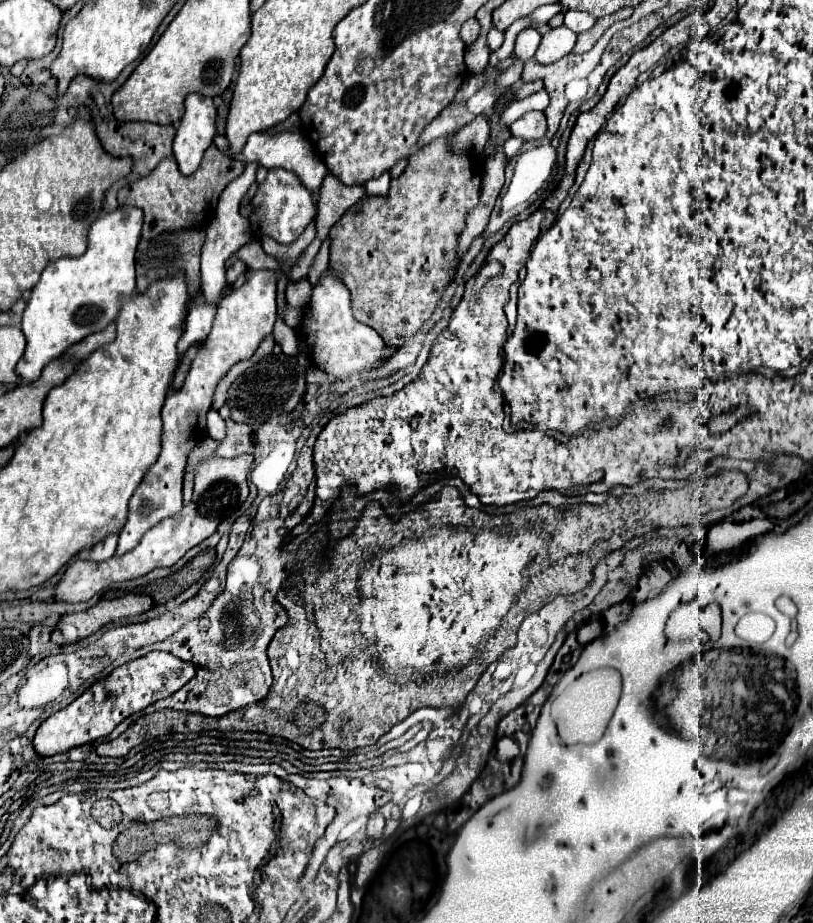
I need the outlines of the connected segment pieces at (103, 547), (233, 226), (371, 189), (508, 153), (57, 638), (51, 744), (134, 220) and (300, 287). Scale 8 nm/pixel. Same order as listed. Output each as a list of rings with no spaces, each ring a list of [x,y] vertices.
[[[109,533],[103,541],[99,541],[97,545],[93,545],[91,559],[103,561],[103,559],[113,557],[115,555],[115,549],[117,549],[117,539],[119,539],[119,533]]]
[[[247,163],[243,175],[239,175],[239,179],[235,179],[227,185],[227,191],[223,191],[223,195],[219,199],[215,219],[211,221],[211,225],[207,229],[207,237],[205,237],[205,243],[201,249],[201,289],[203,289],[203,295],[209,303],[219,303],[219,299],[221,299],[221,293],[225,289],[225,263],[227,263],[227,259],[251,239],[251,225],[247,219],[243,219],[239,215],[239,203],[245,197],[251,183],[255,181],[257,167],[259,167],[257,163]]]
[[[383,173],[381,177],[367,181],[365,183],[365,193],[369,197],[383,197],[383,195],[387,195],[387,191],[389,191],[389,179],[391,179],[389,173]]]
[[[509,137],[509,139],[505,141],[505,145],[503,145],[503,153],[505,153],[505,157],[507,157],[507,159],[515,157],[515,155],[519,153],[521,145],[523,145],[523,141],[521,141],[521,139],[515,139],[515,137]]]
[[[123,595],[119,599],[101,599],[97,605],[93,605],[87,611],[81,613],[67,613],[59,619],[57,629],[51,633],[51,641],[55,645],[69,645],[77,643],[89,635],[93,635],[97,629],[103,625],[129,617],[129,615],[139,615],[145,613],[147,609],[153,607],[153,599],[147,595]]]
[[[147,653],[139,659],[133,659],[113,669],[109,677],[97,681],[71,705],[53,713],[49,719],[45,719],[35,733],[33,747],[37,755],[51,757],[57,753],[67,753],[73,747],[81,747],[101,737],[107,737],[125,717],[145,709],[147,705],[159,699],[173,695],[193,675],[195,675],[195,667],[189,661],[183,661],[171,653]]]
[[[123,205],[97,221],[93,221],[89,235],[87,235],[87,251],[81,257],[63,257],[59,261],[53,261],[43,273],[39,283],[31,289],[31,299],[27,301],[25,313],[23,313],[23,333],[27,339],[27,347],[23,357],[19,359],[15,373],[21,381],[33,383],[41,377],[41,371],[47,363],[57,359],[65,349],[79,343],[91,333],[103,331],[109,323],[115,321],[119,311],[119,297],[131,295],[135,291],[135,249],[139,243],[143,225],[143,211],[131,205]]]
[[[305,279],[305,281],[299,281],[299,283],[289,283],[287,285],[287,303],[289,307],[293,309],[299,309],[299,307],[305,307],[311,299],[311,283]]]

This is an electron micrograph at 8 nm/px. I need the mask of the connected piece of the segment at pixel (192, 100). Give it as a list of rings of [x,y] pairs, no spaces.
[[[199,93],[185,97],[185,115],[173,141],[173,155],[183,175],[191,175],[199,167],[205,149],[213,141],[215,119],[217,107],[211,97],[203,97]]]

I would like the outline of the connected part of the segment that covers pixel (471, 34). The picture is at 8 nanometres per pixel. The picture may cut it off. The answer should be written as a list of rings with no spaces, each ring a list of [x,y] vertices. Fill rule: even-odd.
[[[469,19],[469,21],[465,21],[463,27],[461,27],[461,39],[465,41],[465,45],[475,43],[477,37],[479,37],[479,33],[481,33],[481,25],[479,25],[477,19]]]

